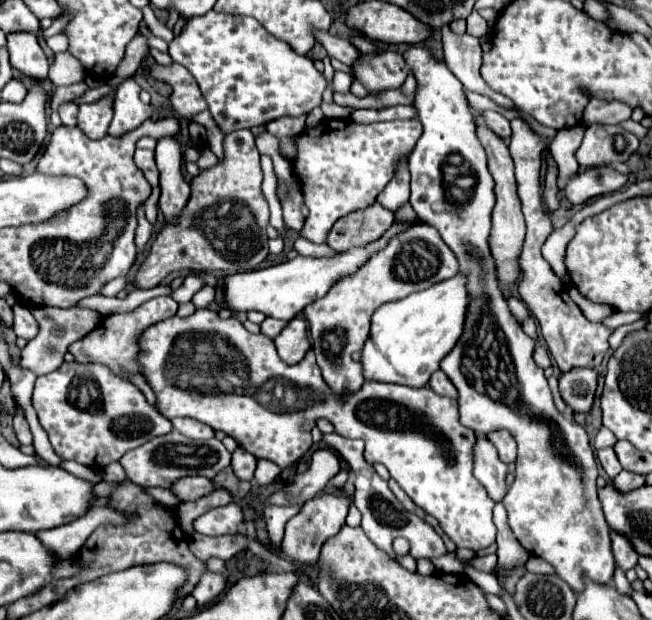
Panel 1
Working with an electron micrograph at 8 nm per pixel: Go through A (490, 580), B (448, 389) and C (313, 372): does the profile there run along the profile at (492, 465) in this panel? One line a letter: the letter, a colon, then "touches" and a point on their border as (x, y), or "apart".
A: apart
B: apart
C: touches (476, 477)

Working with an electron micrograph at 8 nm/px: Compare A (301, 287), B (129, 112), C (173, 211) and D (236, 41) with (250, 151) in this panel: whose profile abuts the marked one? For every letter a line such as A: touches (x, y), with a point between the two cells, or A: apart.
A: touches (239, 272)
B: apart
C: touches (184, 207)
D: touches (237, 129)

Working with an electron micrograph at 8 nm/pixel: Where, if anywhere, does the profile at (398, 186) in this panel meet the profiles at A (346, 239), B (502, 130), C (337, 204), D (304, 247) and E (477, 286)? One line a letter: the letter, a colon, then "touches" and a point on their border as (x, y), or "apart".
A: touches (384, 207)
B: apart
C: touches (391, 178)
D: apart
E: touches (409, 180)

